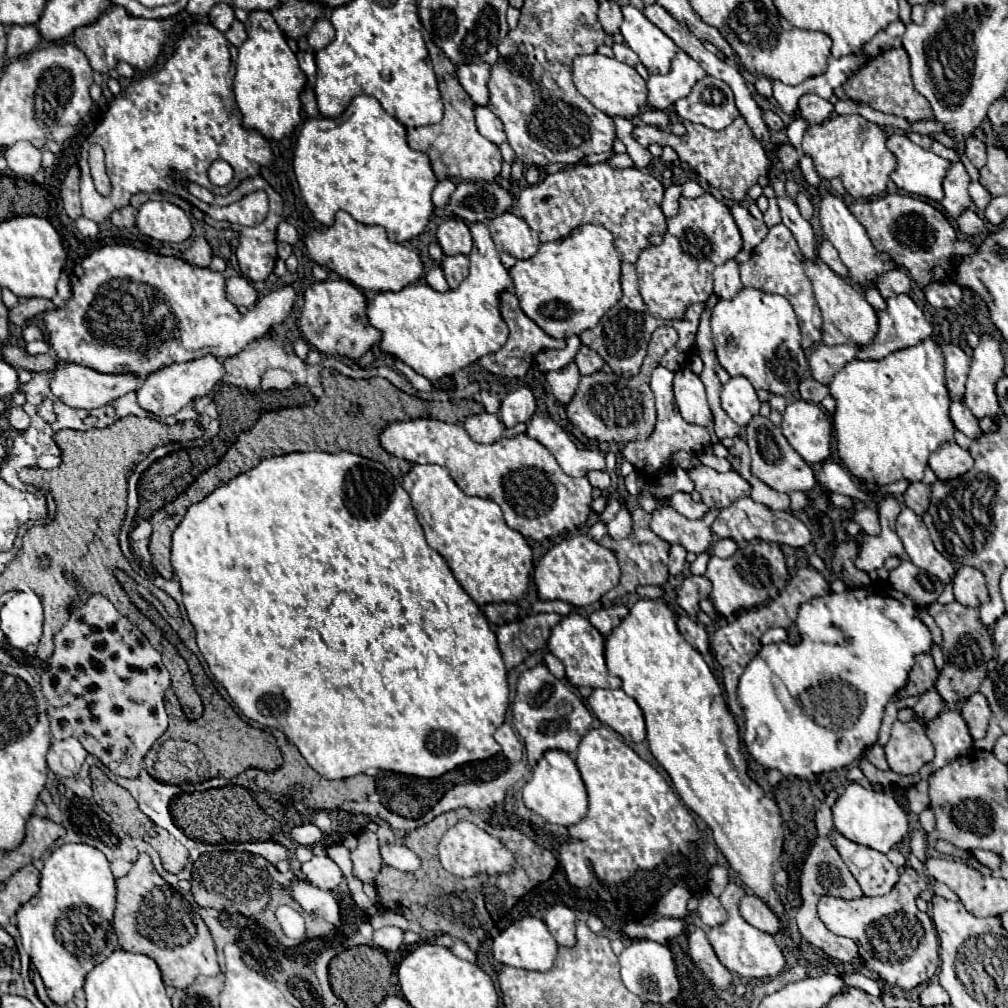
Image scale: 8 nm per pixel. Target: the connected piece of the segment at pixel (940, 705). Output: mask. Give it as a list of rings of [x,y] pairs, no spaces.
[[[932,688],[932,690],[928,690],[926,694],[922,694],[920,696],[920,700],[912,706],[914,708],[914,712],[924,720],[924,722],[930,722],[930,720],[934,720],[942,710],[944,710],[944,700],[942,700],[942,696]]]

